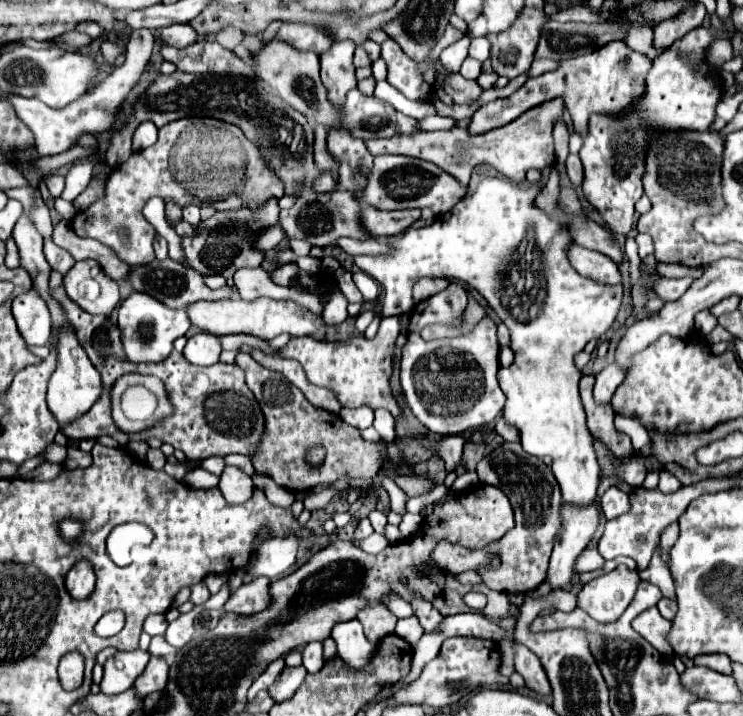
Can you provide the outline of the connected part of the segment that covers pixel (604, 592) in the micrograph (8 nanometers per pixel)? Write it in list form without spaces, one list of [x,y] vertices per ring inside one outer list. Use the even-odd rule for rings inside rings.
[[[615,569],[601,575],[579,591],[579,607],[589,611],[589,615],[601,623],[615,621],[627,609],[629,599],[633,599],[639,585],[637,571]]]

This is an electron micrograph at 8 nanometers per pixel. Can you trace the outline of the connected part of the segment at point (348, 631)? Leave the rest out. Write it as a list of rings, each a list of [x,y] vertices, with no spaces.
[[[357,619],[341,621],[333,627],[331,637],[337,643],[337,655],[345,659],[347,665],[361,667],[367,665],[369,657],[375,653],[375,645],[365,637],[363,625]]]

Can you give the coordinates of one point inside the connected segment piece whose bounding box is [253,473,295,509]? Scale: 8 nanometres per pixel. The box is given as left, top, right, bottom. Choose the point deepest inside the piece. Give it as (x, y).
(277, 496)

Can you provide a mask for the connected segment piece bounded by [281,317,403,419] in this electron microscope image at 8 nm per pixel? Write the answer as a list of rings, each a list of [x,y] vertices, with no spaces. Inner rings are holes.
[[[389,317],[389,335],[375,335],[369,341],[365,337],[351,337],[339,343],[325,343],[325,341],[315,341],[313,337],[299,337],[299,339],[291,339],[281,349],[281,355],[289,359],[297,359],[303,365],[307,379],[319,387],[327,387],[335,391],[343,407],[363,407],[363,405],[371,409],[385,407],[387,411],[391,411],[393,417],[403,419],[403,411],[397,399],[393,397],[389,385],[393,373],[397,337],[399,337],[399,319]]]

